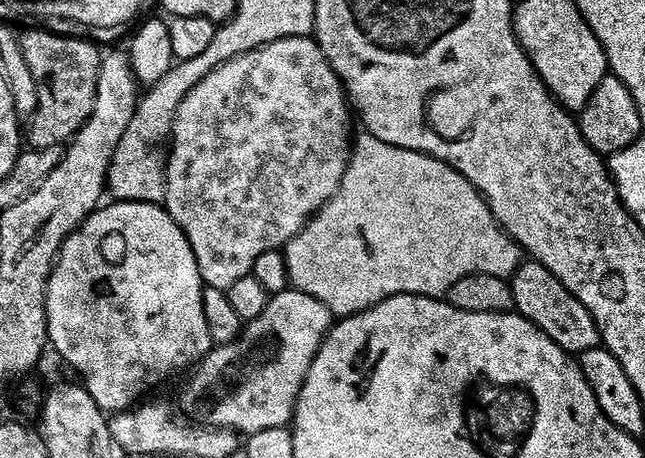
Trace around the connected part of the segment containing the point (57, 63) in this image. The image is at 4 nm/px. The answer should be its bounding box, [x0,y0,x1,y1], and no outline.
[20,28,101,148]

